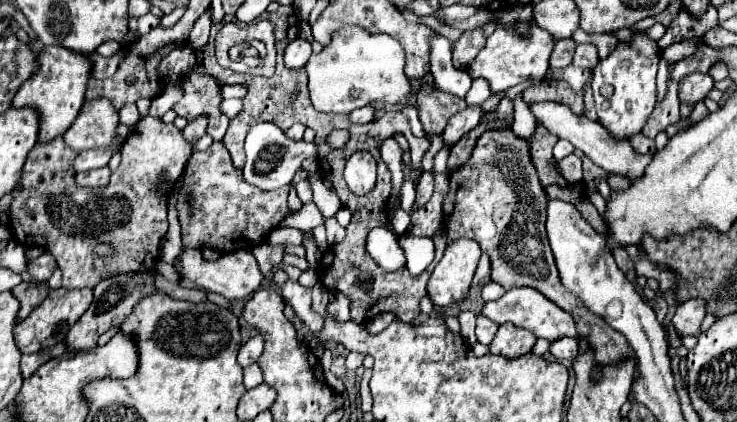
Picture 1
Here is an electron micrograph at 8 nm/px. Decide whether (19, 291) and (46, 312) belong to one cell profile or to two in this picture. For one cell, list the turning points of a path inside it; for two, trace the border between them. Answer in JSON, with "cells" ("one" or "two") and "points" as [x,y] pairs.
{"cells":"two","points":[[16,324],[23,322],[30,315],[30,312],[46,299],[51,290]]}

